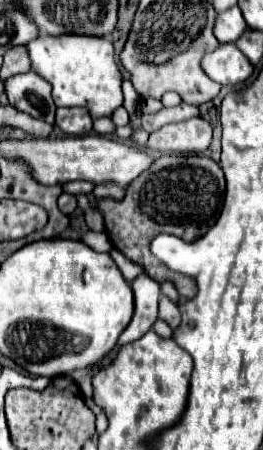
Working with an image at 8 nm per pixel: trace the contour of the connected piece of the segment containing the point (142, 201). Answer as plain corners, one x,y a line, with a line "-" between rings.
163,154
129,184
123,200
99,200
97,208
105,216
105,230
113,246
123,252
131,262
141,264
153,280
175,282
179,296
189,300
197,294
197,282
191,276
173,272
165,264
161,264
151,254
149,244
161,232
179,236
185,242
195,242
217,222
223,200
225,178
215,160
207,156

